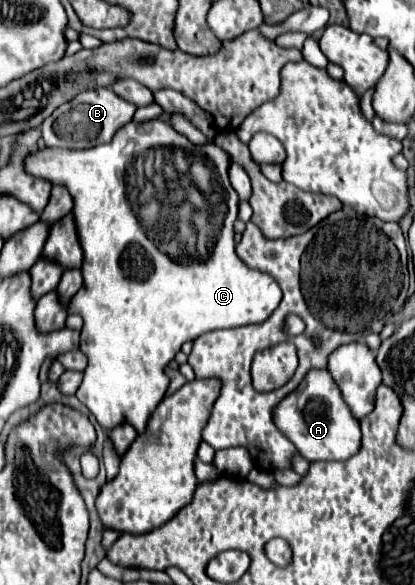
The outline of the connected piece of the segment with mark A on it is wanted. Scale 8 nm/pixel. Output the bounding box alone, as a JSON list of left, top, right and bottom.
[273,368,361,462]

